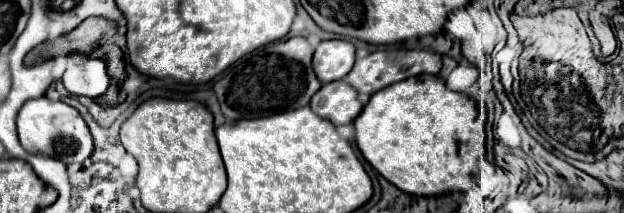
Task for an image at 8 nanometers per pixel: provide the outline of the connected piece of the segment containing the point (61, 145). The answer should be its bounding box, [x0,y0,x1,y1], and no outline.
[17,97,93,165]

